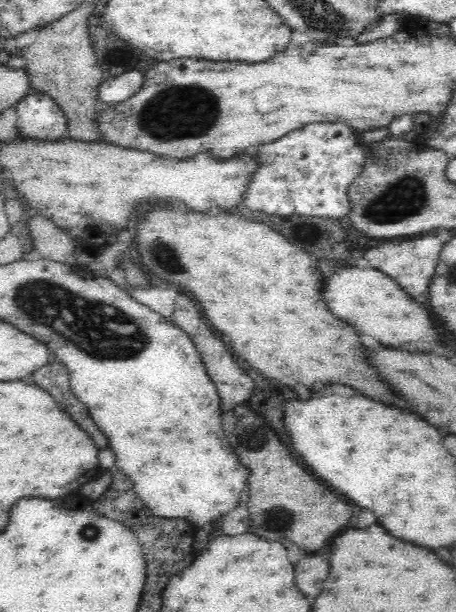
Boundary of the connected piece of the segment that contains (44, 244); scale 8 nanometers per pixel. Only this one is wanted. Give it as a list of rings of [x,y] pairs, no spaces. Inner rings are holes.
[[[33,217],[29,221],[29,227],[31,227],[31,235],[35,239],[35,251],[39,255],[43,255],[45,259],[65,263],[65,255],[73,251],[73,243],[67,237],[67,233],[53,227],[43,217]]]

